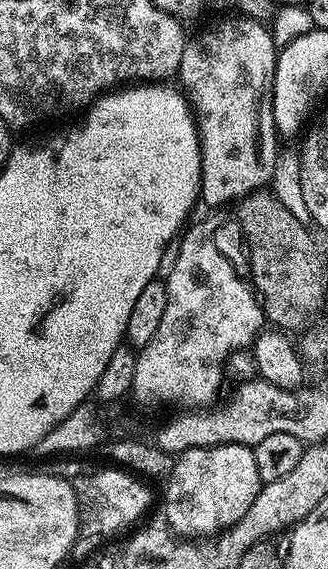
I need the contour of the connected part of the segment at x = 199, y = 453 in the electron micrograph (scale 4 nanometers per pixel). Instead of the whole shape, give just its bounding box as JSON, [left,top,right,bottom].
[165,445,263,535]

